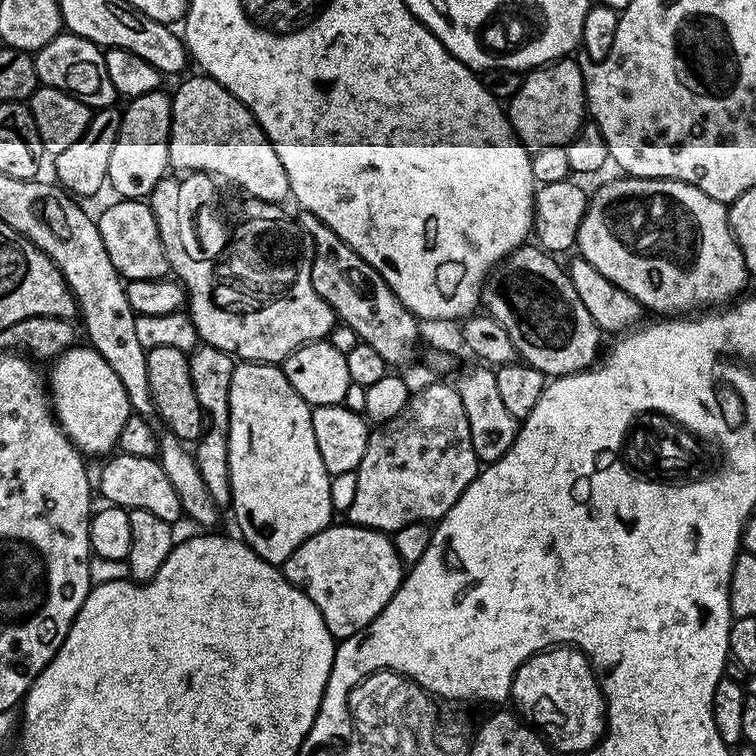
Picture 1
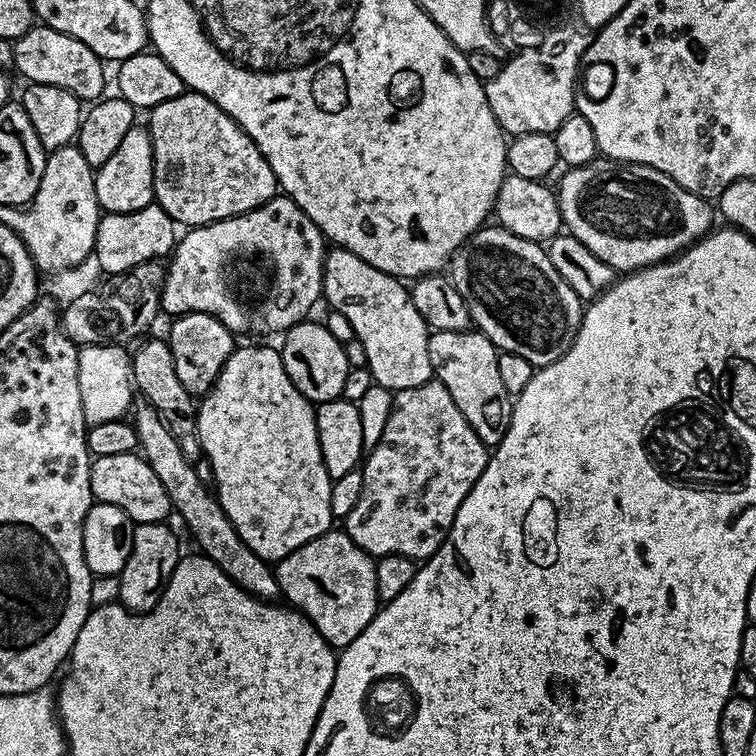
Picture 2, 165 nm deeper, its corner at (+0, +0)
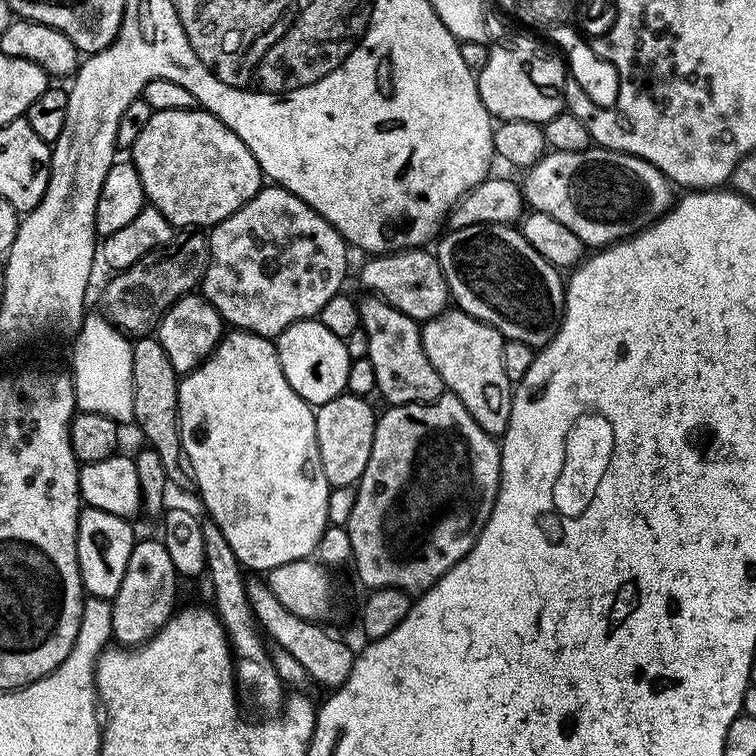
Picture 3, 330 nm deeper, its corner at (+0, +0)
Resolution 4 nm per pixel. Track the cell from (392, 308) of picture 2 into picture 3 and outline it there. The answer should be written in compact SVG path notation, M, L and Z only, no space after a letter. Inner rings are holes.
M368 294L359 301L360 327L368 336L368 355L366 357L374 366L374 378L379 395L388 399L389 405L393 404L422 404L436 400L445 391L444 383L440 380L438 370L430 366L430 358L426 358L426 350L422 346L420 337L421 325L406 314L402 314L394 306L380 299L375 294Z

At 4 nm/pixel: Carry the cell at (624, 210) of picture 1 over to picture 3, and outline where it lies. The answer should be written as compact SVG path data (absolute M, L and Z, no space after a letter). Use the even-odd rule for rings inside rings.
M599 146L577 152L549 151L523 176L527 207L558 218L562 226L570 226L585 246L626 240L660 219L674 203L673 185L649 160Z

